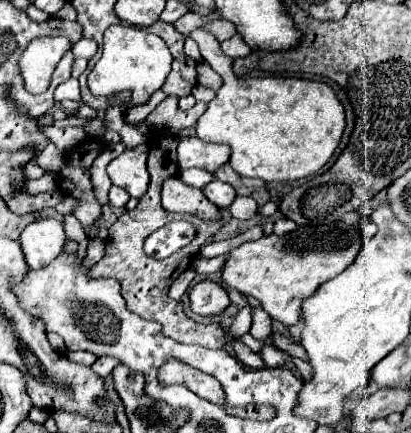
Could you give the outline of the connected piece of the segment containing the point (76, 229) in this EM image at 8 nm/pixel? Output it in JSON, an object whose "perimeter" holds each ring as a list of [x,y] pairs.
{"perimeter":[[[68,214],[64,217],[64,230],[67,238],[76,240],[79,243],[77,255],[79,259],[83,259],[86,256],[86,248],[89,240],[80,222],[73,214]]]}

